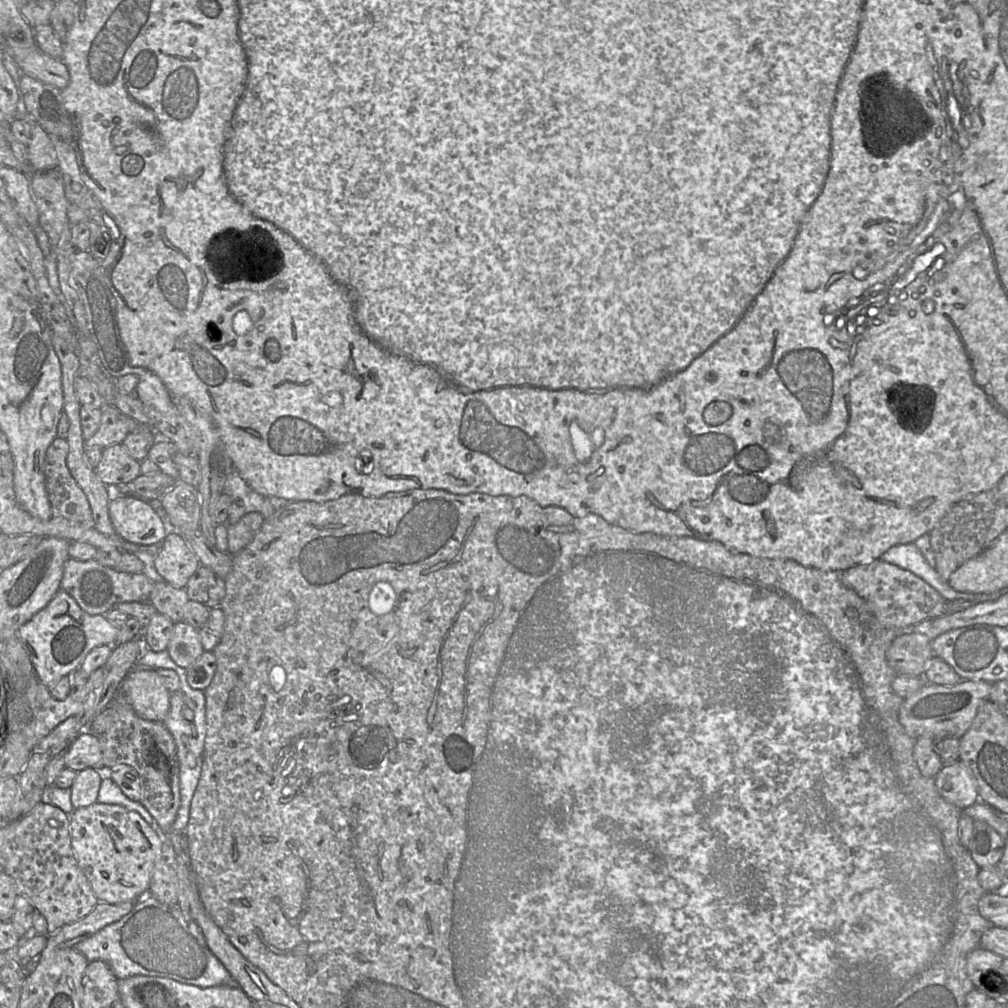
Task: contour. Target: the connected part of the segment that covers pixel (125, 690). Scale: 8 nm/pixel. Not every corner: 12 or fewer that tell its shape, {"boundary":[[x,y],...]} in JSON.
{"boundary":[[134,667],[117,696],[163,722],[170,692],[155,669]]}

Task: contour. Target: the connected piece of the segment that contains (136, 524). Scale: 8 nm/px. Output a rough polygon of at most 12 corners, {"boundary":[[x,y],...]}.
{"boundary":[[111,497],[117,535],[136,545],[160,544],[168,531],[151,504]]}

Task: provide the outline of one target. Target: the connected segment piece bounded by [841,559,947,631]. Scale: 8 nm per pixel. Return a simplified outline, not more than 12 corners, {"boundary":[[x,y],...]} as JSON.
{"boundary":[[877,559],[841,572],[884,626],[908,631],[947,600]]}

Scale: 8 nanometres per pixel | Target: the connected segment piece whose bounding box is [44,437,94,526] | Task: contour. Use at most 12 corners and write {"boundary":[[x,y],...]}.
{"boundary":[[57,437],[44,473],[52,517],[94,526],[89,501]]}

